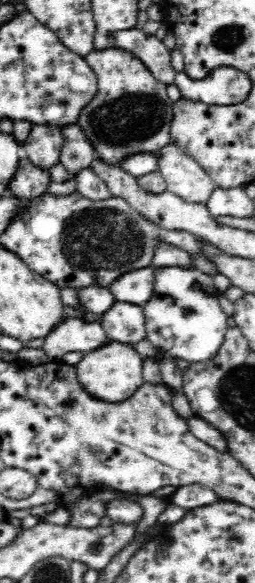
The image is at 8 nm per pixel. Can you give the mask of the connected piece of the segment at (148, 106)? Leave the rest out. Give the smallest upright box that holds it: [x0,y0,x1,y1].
[77,48,173,167]

